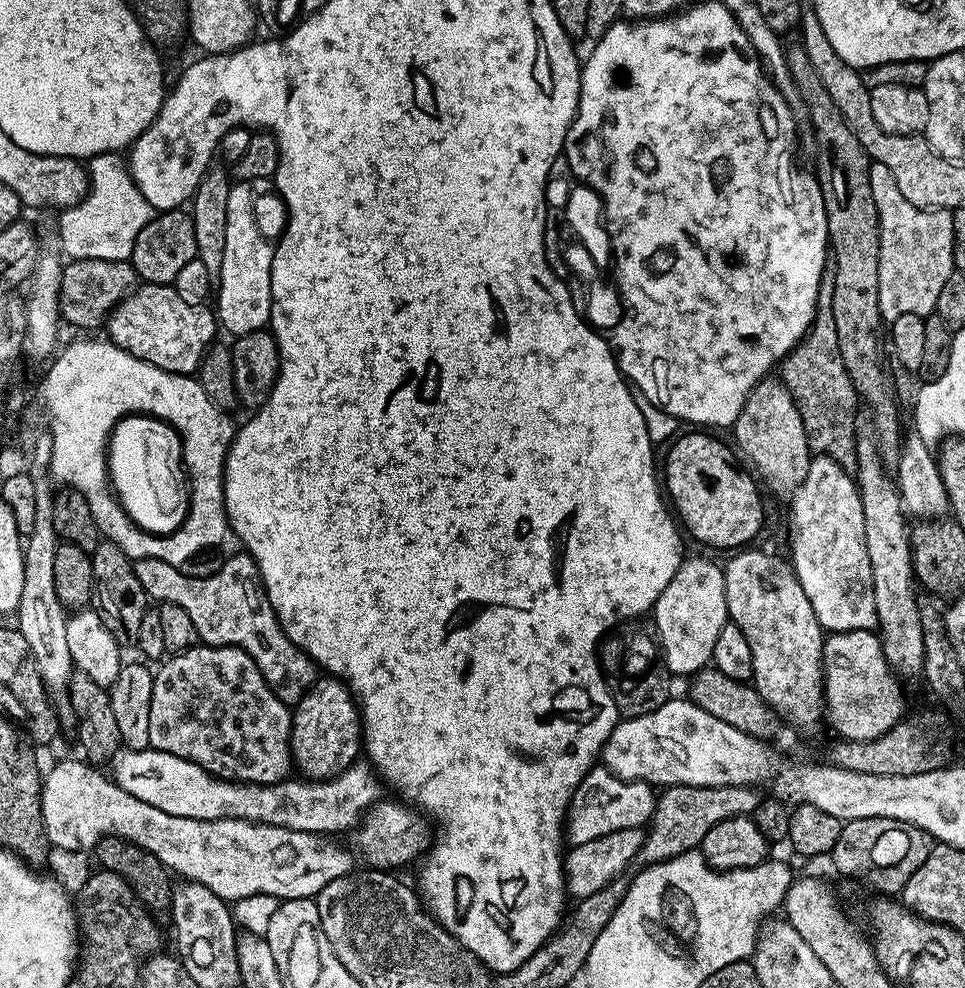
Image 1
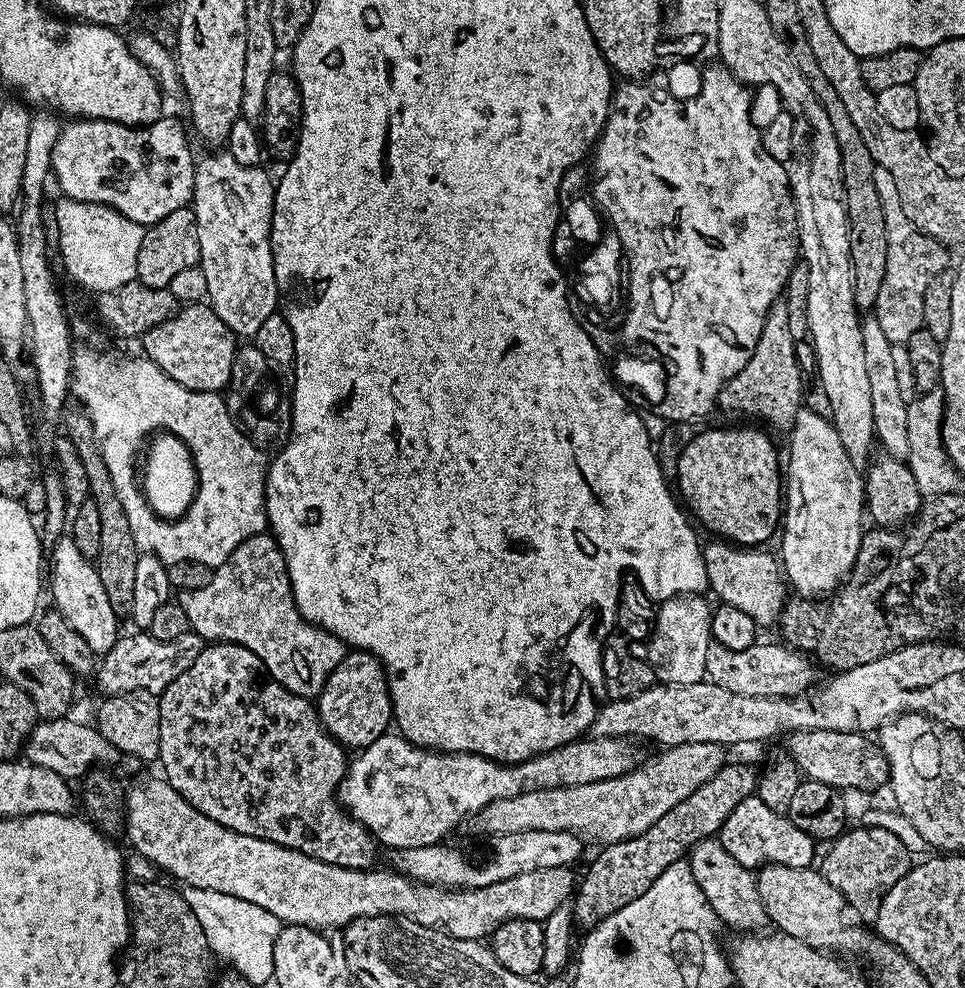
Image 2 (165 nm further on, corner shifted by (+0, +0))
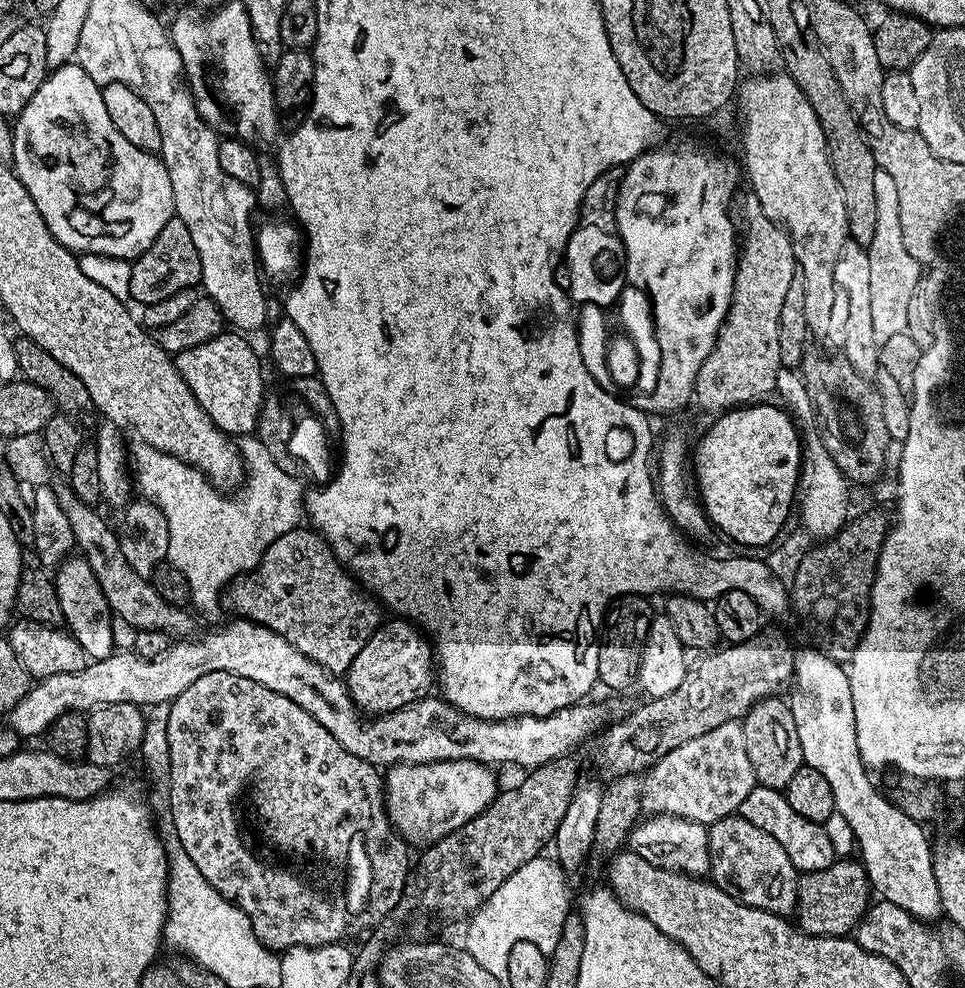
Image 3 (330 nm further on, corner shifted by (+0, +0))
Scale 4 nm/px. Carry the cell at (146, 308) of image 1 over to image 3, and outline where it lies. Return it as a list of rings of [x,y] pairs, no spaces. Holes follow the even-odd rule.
[[[225,330],[210,338],[210,342],[202,342],[202,346],[182,350],[174,356],[177,370],[186,386],[190,386],[194,398],[198,398],[202,410],[206,410],[208,417],[233,438],[255,433],[266,399],[260,360],[243,339],[247,340],[235,331]]]

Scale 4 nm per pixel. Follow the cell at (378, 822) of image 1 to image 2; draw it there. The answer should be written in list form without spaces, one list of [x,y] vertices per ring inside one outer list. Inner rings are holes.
[[[706,742],[673,744],[660,750],[653,760],[637,763],[632,771],[618,778],[500,798],[470,817],[472,832],[476,836],[491,838],[518,834],[522,830],[558,830],[574,832],[589,841],[600,840],[601,845],[629,840],[650,830],[666,810],[674,810],[682,798],[688,798],[698,786],[710,782],[726,763],[724,752],[721,745]]]

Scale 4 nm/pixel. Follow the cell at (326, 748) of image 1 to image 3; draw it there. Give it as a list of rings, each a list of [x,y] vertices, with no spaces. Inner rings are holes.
[[[385,619],[370,642],[358,650],[358,658],[350,662],[346,673],[348,696],[369,717],[410,706],[410,702],[418,702],[434,688],[434,652],[429,641],[412,621],[391,619]]]

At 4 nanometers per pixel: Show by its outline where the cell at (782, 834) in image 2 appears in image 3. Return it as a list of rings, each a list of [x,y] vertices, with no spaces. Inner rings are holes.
[[[758,786],[750,790],[750,794],[746,794],[746,798],[742,801],[738,815],[746,818],[746,822],[758,826],[758,830],[766,830],[766,834],[770,834],[770,838],[774,838],[774,842],[778,842],[778,846],[786,850],[797,873],[823,870],[838,859],[830,842],[830,834],[826,834],[824,825],[810,822],[810,818],[802,818],[802,814],[797,814],[781,789]]]

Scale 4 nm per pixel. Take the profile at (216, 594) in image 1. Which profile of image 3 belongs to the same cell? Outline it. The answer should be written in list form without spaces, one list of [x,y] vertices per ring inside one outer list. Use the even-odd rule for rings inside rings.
[[[301,526],[274,538],[260,556],[260,561],[251,572],[236,577],[223,589],[222,604],[232,614],[255,624],[282,634],[298,654],[306,654],[310,662],[322,666],[325,672],[347,673],[350,662],[358,658],[358,650],[370,642],[382,623],[382,608],[379,603],[358,583],[355,575],[337,560],[330,546],[321,538],[319,532],[308,526]]]

